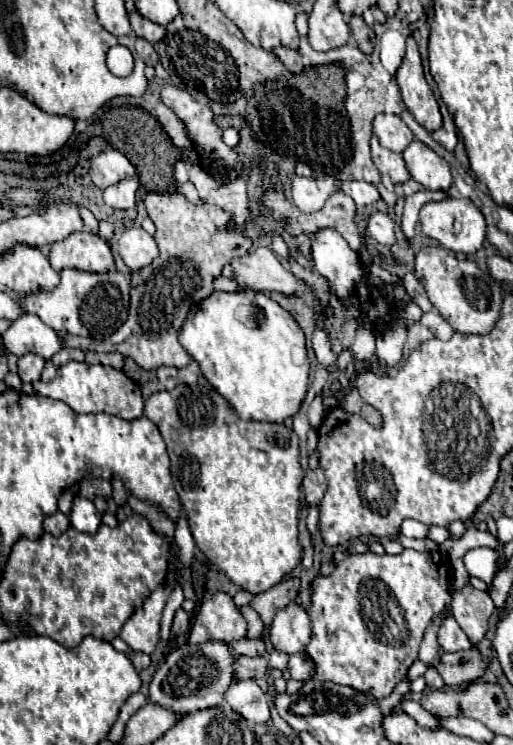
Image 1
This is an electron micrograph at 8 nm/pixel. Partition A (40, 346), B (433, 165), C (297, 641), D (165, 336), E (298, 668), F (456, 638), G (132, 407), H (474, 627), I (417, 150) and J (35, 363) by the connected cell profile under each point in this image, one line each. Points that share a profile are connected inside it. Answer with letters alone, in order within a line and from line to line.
A
B I
C
D
E
F
G
H
J

